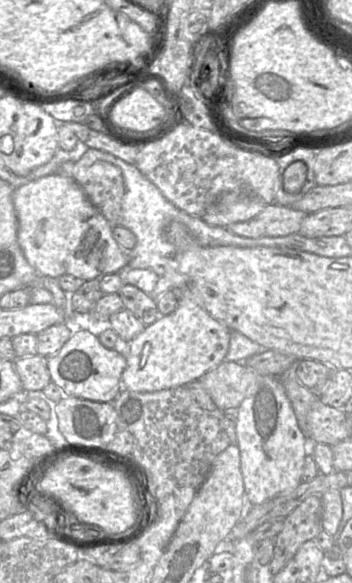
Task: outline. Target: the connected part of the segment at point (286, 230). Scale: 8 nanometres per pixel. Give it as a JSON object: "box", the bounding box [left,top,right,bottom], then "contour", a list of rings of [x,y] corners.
{"box":[255,203,306,237],"contour":[[[272,203],[266,204],[255,218],[264,224],[265,235],[274,237],[298,233],[306,215],[306,213],[292,207]]]}

